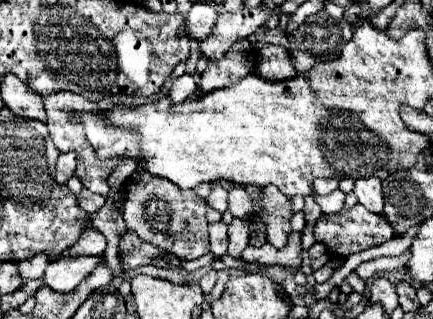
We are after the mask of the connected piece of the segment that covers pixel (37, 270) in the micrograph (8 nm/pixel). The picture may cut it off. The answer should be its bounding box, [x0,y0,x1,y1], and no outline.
[18,256,48,284]

